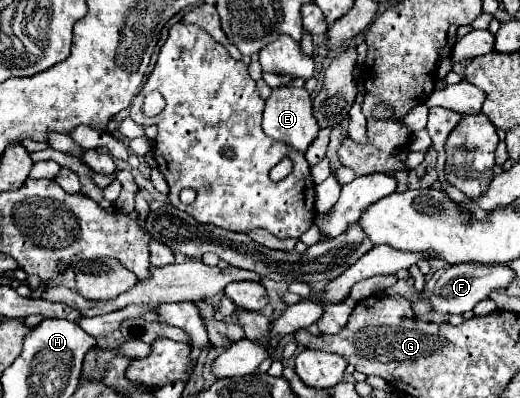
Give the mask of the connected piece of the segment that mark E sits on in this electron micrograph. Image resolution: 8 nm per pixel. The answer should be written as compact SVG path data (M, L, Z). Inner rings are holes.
M295 86L275 88L265 104L263 132L275 140L281 140L281 142L293 146L301 154L305 154L307 148L313 144L313 140L319 134L319 126L313 118L313 110L311 110L311 94L305 88L295 88Z

